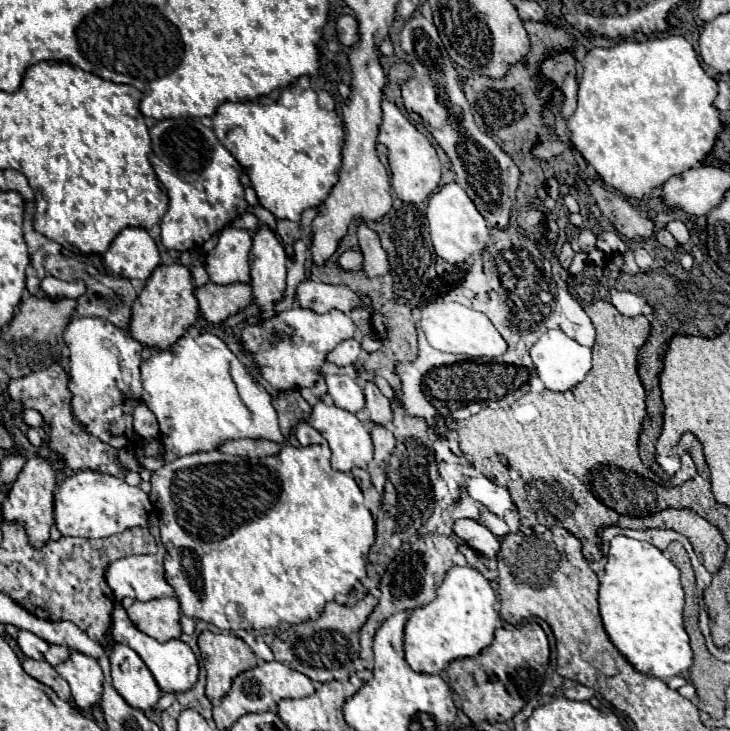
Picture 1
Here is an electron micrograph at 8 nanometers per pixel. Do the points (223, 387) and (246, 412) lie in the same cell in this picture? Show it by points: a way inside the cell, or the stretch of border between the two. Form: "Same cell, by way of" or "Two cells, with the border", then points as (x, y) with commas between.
Same cell, by way of (244, 412)

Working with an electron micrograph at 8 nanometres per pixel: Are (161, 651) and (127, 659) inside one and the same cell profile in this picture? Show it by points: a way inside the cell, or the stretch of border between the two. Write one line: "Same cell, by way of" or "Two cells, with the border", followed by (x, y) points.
Two cells, with the border (114, 643), (125, 643), (129, 648), (135, 650), (143, 659), (143, 662), (145, 662), (164, 693)

